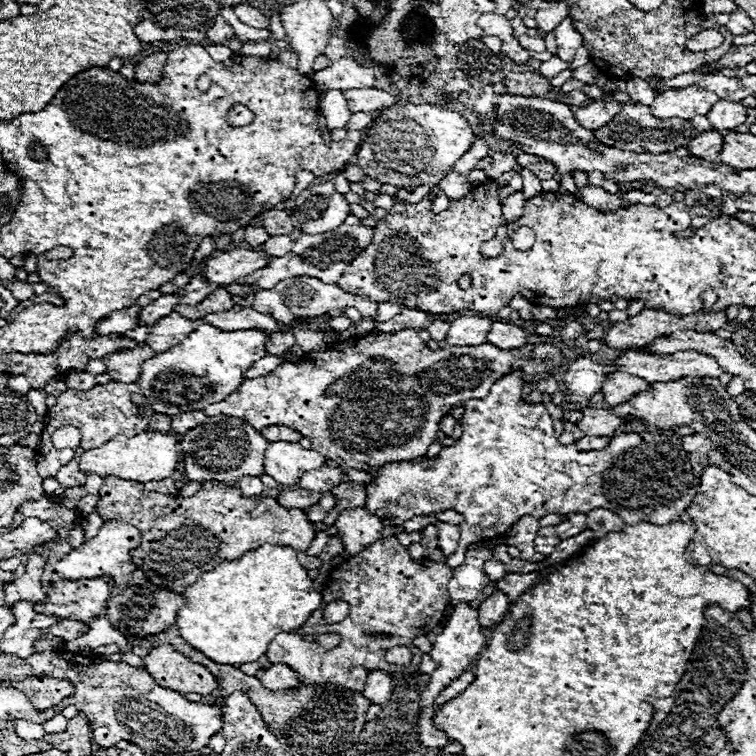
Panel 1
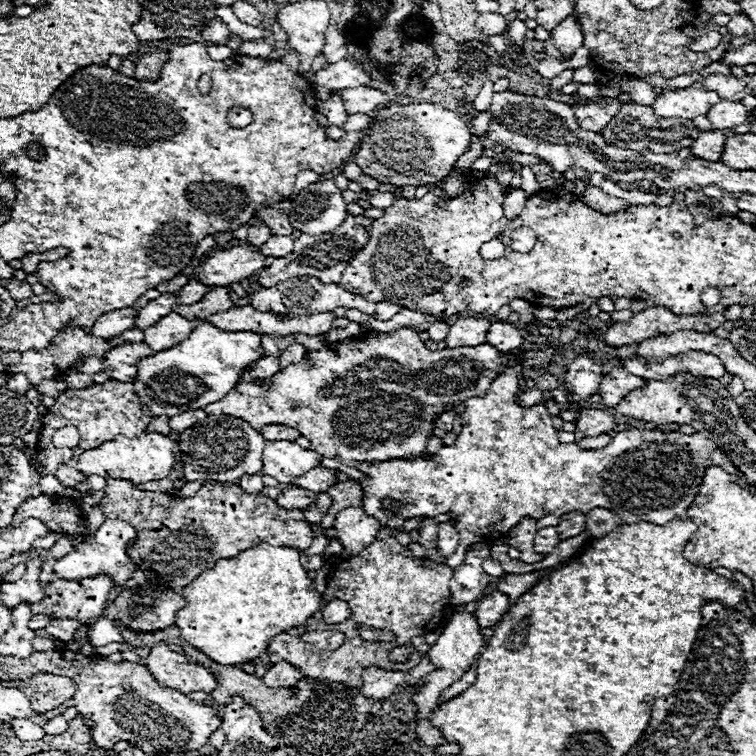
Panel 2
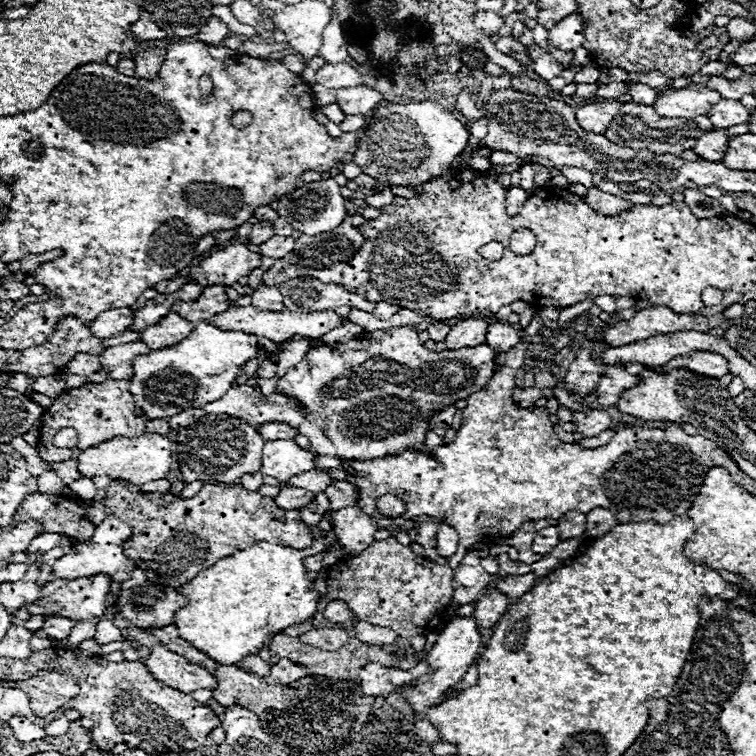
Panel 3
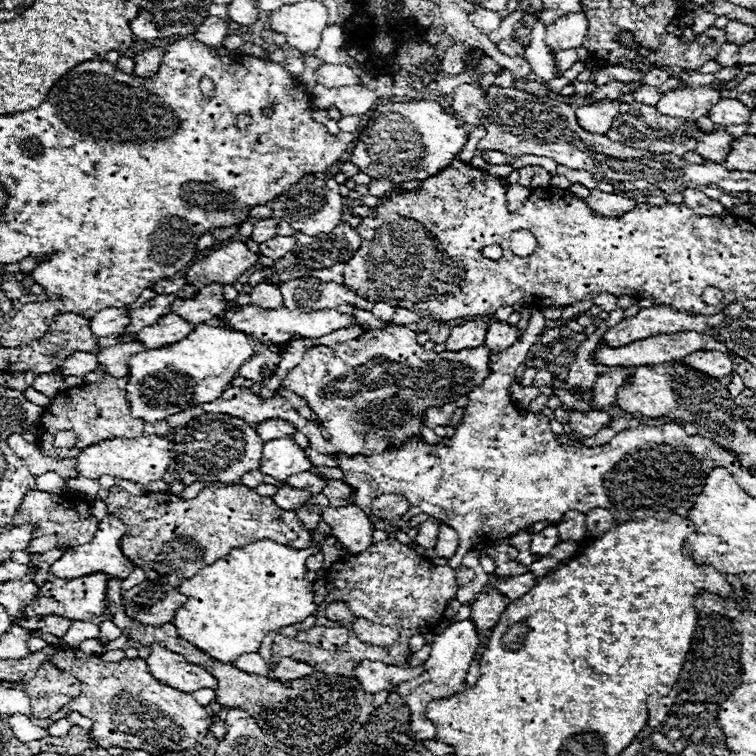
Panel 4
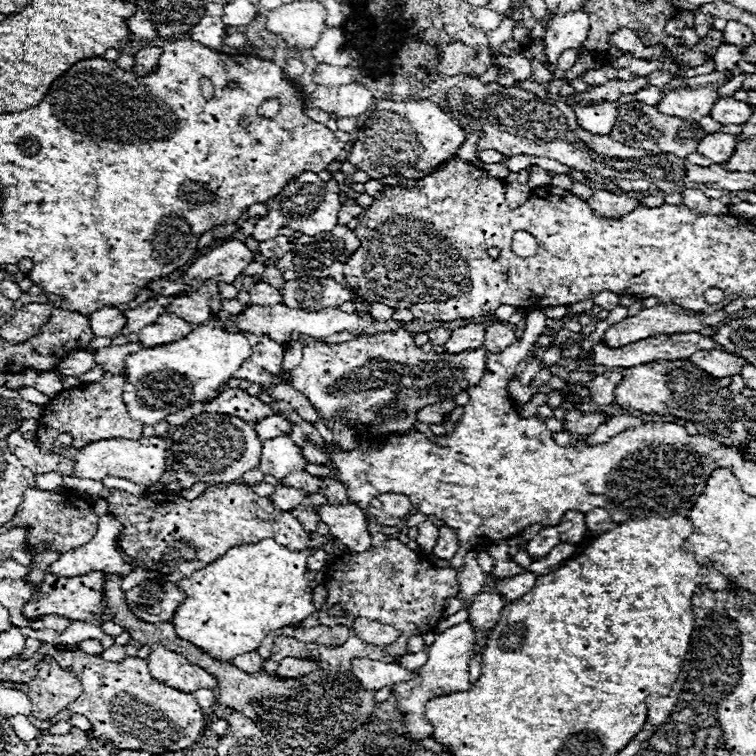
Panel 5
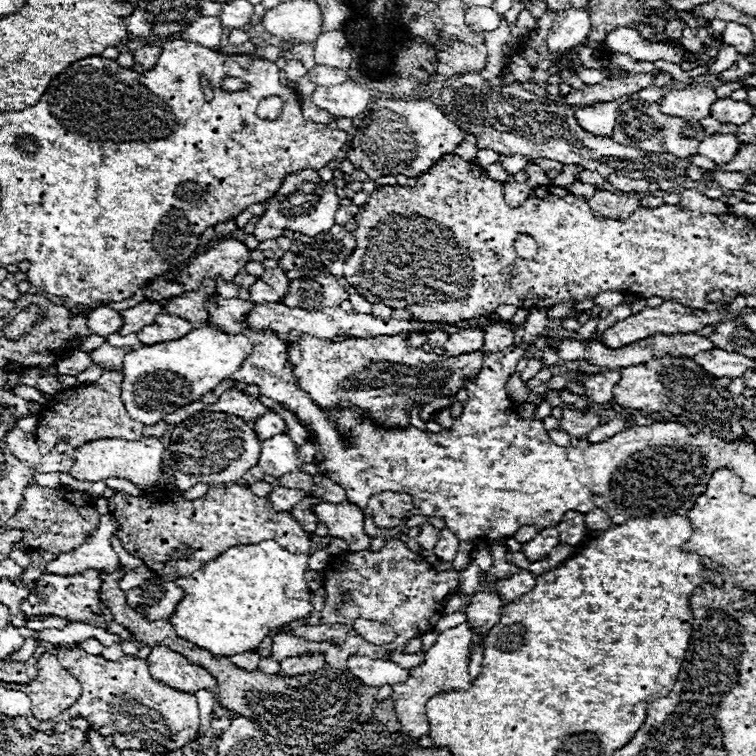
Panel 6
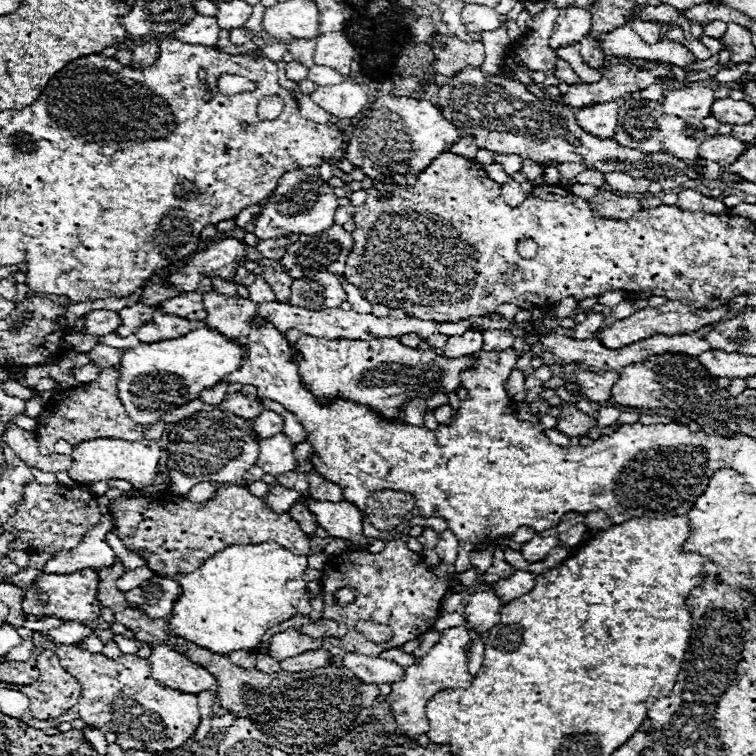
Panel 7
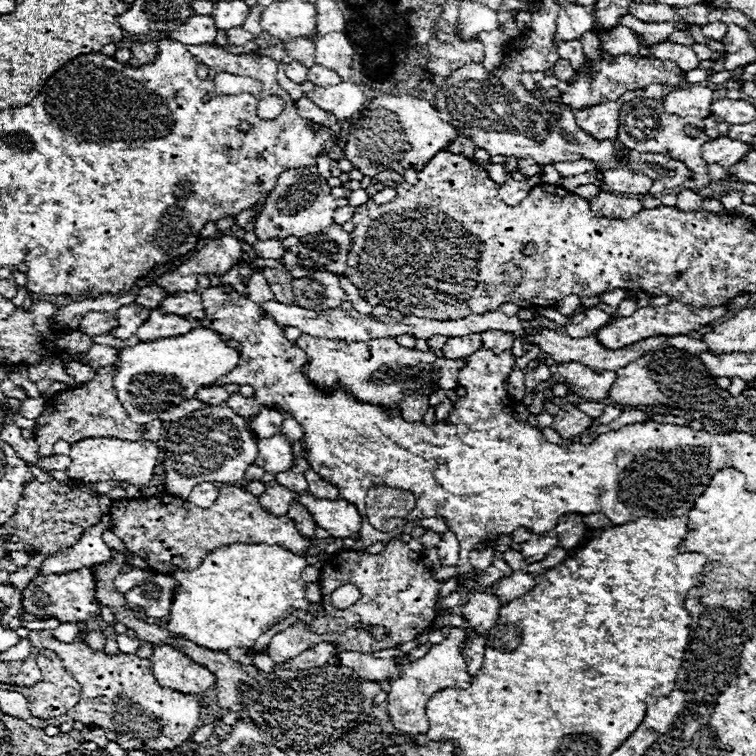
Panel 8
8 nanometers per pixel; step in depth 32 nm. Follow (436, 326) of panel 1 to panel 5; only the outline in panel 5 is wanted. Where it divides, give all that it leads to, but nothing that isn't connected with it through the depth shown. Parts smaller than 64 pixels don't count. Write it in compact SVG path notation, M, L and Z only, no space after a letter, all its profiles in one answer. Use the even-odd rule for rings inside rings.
M438 326L438 328L428 330L428 336L430 336L430 342L432 342L434 346L442 346L442 344L446 344L446 340L450 338L450 330L444 328L444 326Z

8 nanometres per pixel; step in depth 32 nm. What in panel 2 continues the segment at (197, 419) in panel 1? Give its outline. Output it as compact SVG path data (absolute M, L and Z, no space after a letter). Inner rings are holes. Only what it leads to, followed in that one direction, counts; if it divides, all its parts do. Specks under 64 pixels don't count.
M204 410L202 412L182 412L182 414L170 418L170 428L174 432L184 432L184 430L192 428L194 424L202 422L204 418L206 418L206 412Z

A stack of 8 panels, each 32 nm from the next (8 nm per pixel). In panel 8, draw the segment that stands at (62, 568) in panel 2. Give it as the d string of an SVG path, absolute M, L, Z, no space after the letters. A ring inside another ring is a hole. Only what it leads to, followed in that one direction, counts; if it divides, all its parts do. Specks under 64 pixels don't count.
M104 514L94 528L88 528L82 534L74 548L64 548L62 552L50 554L44 560L40 574L66 574L78 568L94 568L98 564L108 564L112 560L112 548L102 540L102 534L110 528L112 518L110 514Z

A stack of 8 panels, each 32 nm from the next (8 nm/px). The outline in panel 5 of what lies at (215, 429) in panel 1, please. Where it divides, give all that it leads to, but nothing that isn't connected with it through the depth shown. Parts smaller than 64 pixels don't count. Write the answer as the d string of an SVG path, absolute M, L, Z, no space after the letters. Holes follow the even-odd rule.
M202 412L194 420L188 420L184 426L172 428L170 440L172 468L182 488L190 488L196 482L240 482L244 472L258 468L262 456L262 440L258 438L252 424L246 424L244 420L228 414Z

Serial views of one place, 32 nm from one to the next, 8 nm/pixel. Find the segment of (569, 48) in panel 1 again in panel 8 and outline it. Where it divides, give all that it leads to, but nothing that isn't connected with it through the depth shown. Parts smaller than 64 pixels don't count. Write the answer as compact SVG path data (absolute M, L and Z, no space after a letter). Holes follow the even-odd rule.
M564 4L556 20L554 42L558 44L558 42L580 40L588 30L592 30L592 14L588 14L584 6Z

